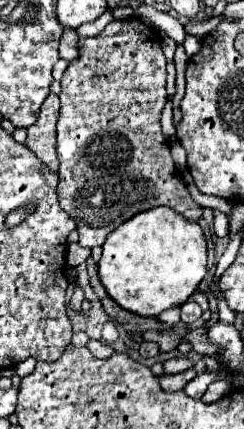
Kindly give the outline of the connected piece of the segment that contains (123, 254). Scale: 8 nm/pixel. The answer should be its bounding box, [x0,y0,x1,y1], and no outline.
[99,207,207,317]

